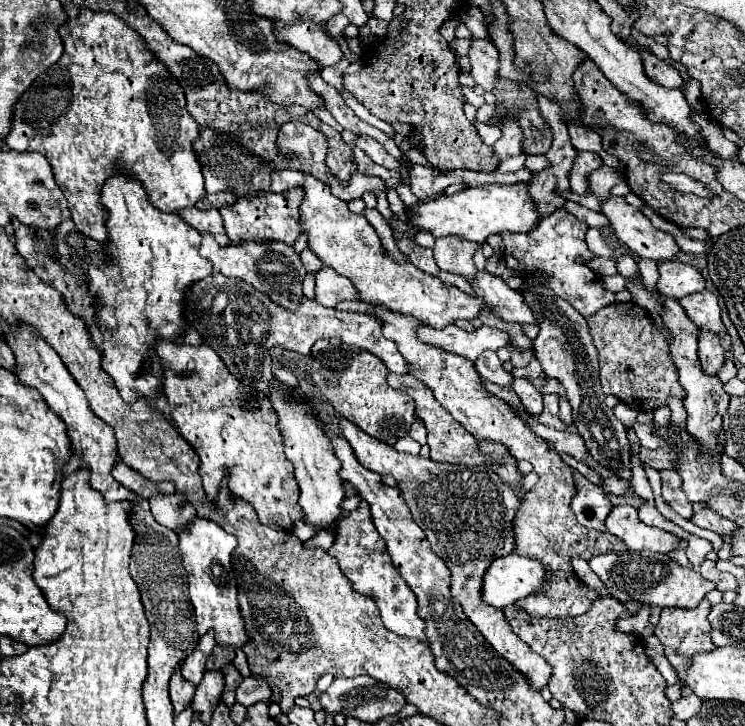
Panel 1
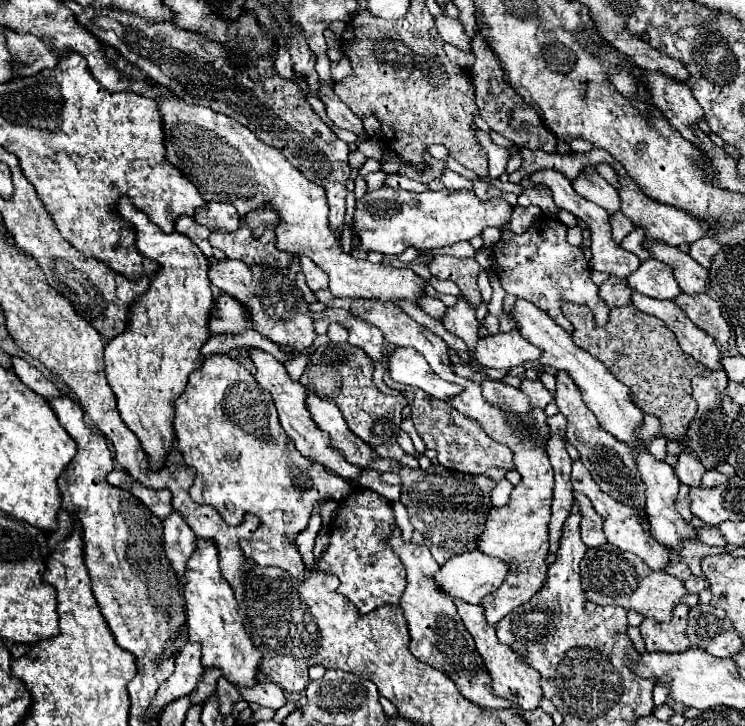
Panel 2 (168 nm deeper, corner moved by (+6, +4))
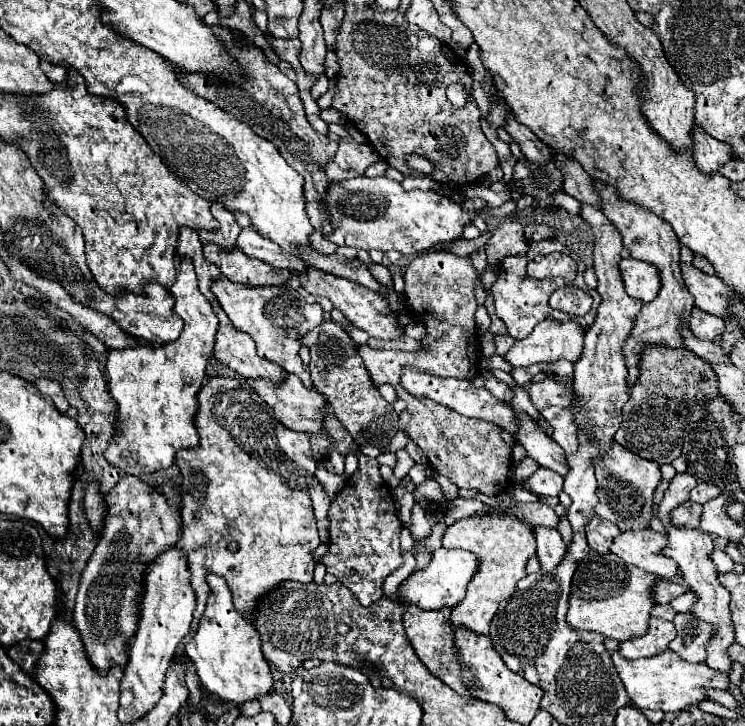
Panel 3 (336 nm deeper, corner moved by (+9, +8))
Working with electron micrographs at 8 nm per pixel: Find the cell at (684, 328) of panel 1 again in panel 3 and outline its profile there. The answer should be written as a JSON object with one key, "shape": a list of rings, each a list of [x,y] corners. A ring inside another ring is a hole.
{"shape":[[[687,472],[675,474],[675,478],[671,480],[671,484],[669,484],[669,488],[665,490],[665,496],[663,496],[661,504],[659,504],[659,518],[661,518],[663,524],[671,518],[671,510],[673,510],[677,504],[681,504],[681,502],[685,502],[685,500],[689,498],[689,492],[691,492],[695,486],[697,486],[697,480],[695,480],[691,474],[687,474]]]}

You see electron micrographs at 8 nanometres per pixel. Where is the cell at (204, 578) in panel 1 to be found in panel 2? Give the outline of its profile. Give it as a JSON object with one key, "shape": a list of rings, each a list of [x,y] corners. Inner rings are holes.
{"shape":[[[198,538],[198,550],[188,560],[184,598],[190,642],[202,644],[202,666],[218,668],[222,676],[234,686],[254,686],[258,682],[256,676],[262,654],[256,650],[244,630],[234,592],[218,568],[218,548],[212,540],[204,542]]]}

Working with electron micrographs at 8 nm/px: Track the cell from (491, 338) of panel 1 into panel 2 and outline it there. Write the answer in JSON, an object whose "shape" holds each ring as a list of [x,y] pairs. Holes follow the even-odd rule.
{"shape":[[[518,330],[512,332],[498,332],[494,336],[488,336],[484,340],[478,340],[478,348],[476,348],[476,360],[484,366],[484,368],[514,368],[514,366],[522,366],[524,362],[536,362],[540,360],[542,352],[540,348],[536,348],[534,344],[530,344]]]}

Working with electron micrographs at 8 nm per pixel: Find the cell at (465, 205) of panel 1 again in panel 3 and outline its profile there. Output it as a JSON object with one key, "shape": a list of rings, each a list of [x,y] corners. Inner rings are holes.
{"shape":[[[351,178],[333,182],[329,188],[329,212],[333,212],[335,232],[329,236],[337,246],[351,246],[363,250],[399,250],[401,254],[413,256],[427,252],[435,244],[457,240],[463,228],[473,222],[475,210],[463,210],[463,204],[441,196],[433,190],[403,190],[399,182],[389,178]]]}

